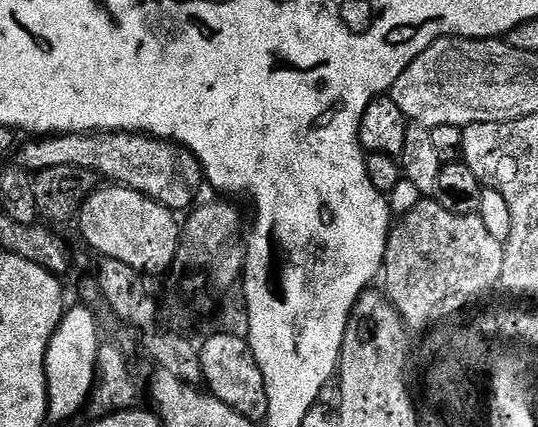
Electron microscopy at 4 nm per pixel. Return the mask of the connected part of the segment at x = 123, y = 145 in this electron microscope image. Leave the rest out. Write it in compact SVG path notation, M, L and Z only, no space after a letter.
M87 132L38 136L27 142L30 143L18 154L18 162L27 172L48 168L84 168L103 179L111 178L111 183L128 186L175 212L189 211L195 205L198 189L204 186L198 157L164 138L129 132Z

